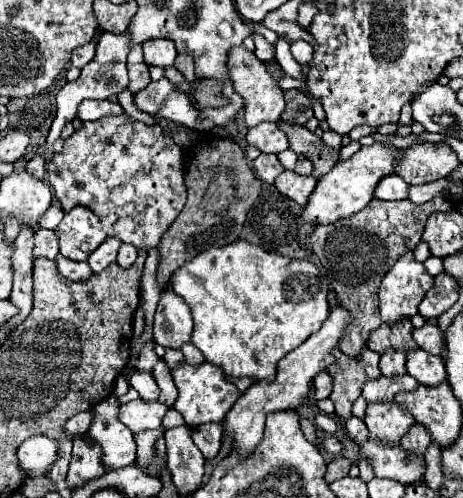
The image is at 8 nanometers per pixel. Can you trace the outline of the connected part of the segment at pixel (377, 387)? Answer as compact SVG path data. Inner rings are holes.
M397 375L397 377L379 377L373 381L367 381L363 385L363 397L369 403L389 403L395 399L397 391L413 391L419 383L413 381L409 375Z

